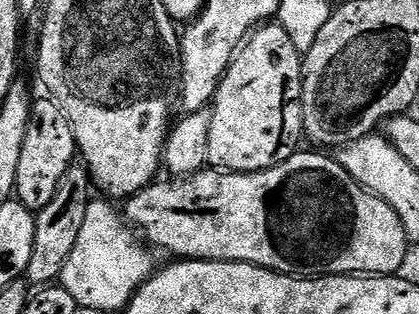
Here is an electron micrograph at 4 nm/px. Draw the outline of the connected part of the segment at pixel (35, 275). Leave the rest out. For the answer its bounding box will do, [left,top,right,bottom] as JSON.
[25,165,92,288]

